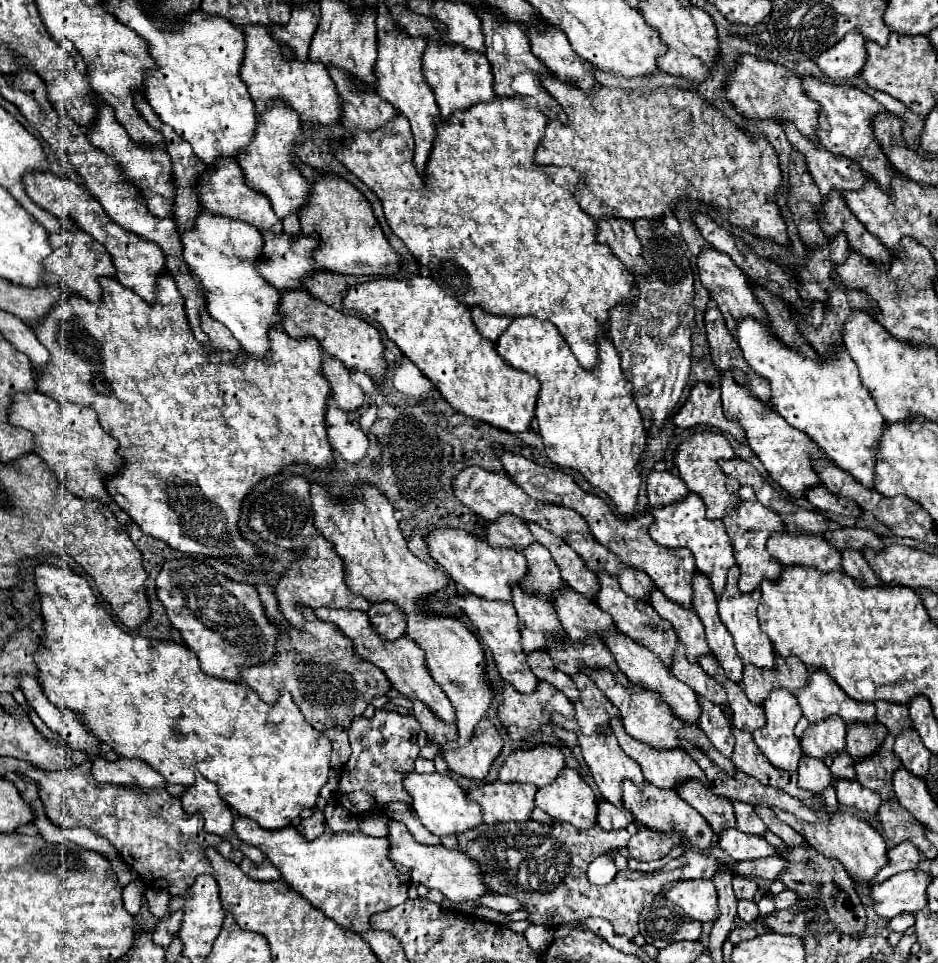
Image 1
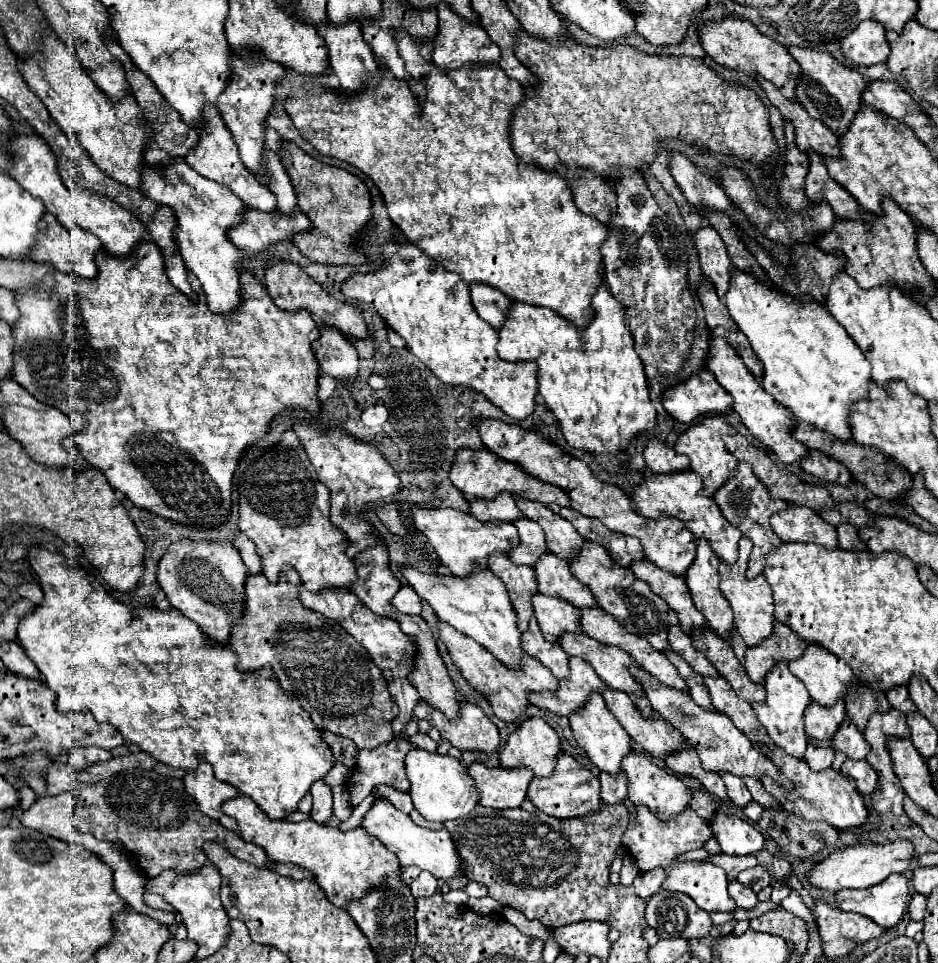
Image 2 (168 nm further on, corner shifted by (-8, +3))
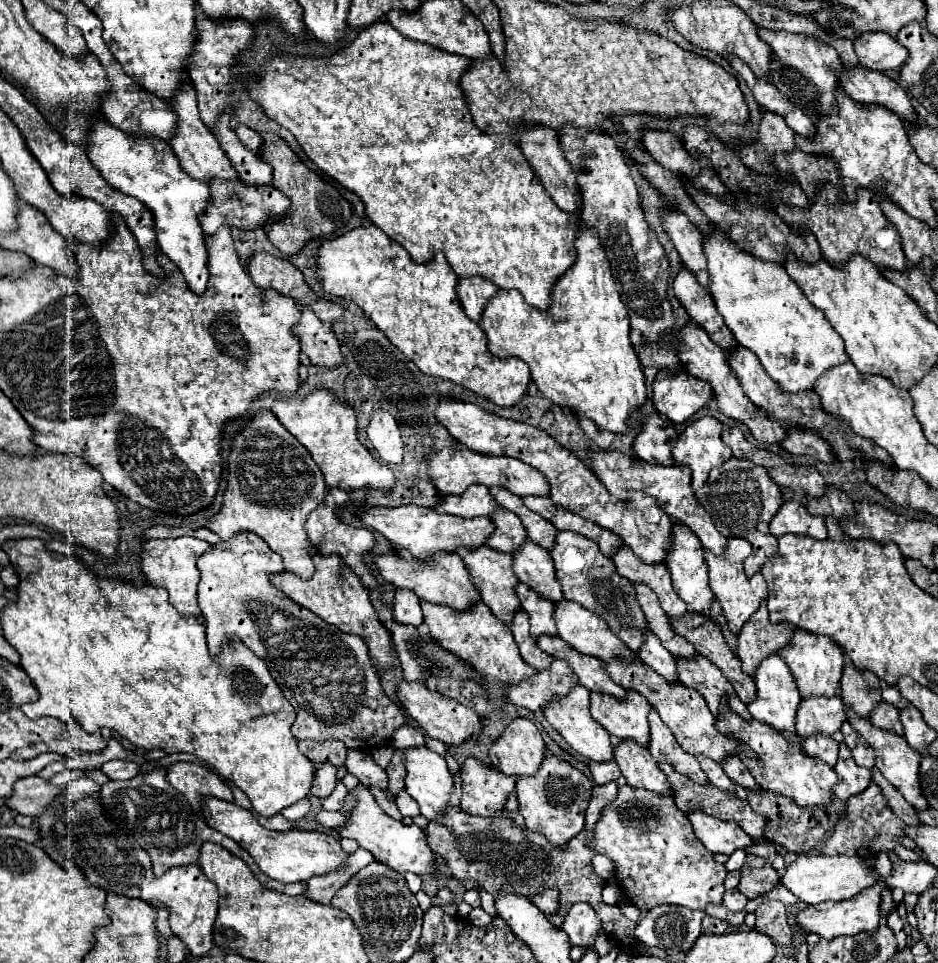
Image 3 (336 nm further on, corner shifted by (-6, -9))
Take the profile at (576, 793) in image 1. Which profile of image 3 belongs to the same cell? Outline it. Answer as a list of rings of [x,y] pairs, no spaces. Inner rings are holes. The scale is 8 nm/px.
[[[548,755],[542,761],[540,773],[536,773],[534,777],[518,777],[516,797],[520,803],[520,815],[524,817],[530,831],[546,835],[546,839],[554,845],[566,845],[570,837],[578,835],[584,829],[584,817],[592,787],[592,781],[578,769],[574,769],[570,763],[560,757]]]

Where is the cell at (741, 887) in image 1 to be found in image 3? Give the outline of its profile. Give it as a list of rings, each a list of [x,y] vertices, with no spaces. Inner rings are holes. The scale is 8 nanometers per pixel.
[[[754,855],[746,857],[740,873],[742,873],[742,879],[738,883],[738,891],[744,893],[748,899],[762,897],[780,883],[780,877],[774,871],[774,867],[766,865],[766,861]]]

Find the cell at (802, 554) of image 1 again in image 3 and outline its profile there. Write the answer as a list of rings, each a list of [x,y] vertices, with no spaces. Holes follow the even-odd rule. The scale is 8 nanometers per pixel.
[[[790,499],[778,509],[774,519],[770,521],[770,533],[774,537],[782,537],[786,533],[792,535],[810,535],[816,541],[824,541],[828,537],[826,523],[822,517],[810,517],[806,507],[796,499]]]

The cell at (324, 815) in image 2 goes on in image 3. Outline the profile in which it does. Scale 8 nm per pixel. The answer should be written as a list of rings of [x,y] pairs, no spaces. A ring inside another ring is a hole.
[[[320,765],[316,767],[316,777],[314,777],[310,793],[318,799],[326,799],[334,791],[336,783],[338,783],[336,769],[332,765]]]

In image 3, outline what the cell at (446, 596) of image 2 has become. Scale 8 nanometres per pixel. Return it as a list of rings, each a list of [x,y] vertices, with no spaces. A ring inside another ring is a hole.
[[[388,553],[388,555],[374,557],[374,563],[376,563],[380,575],[388,583],[392,583],[394,587],[412,589],[420,601],[428,601],[434,605],[446,605],[458,613],[470,611],[476,603],[482,601],[482,595],[480,595],[478,587],[474,585],[472,575],[466,569],[460,555],[450,553],[450,557],[438,557],[438,561],[434,561],[434,565],[422,565],[422,561],[414,561],[414,559],[410,561],[410,557],[402,557],[400,553]]]

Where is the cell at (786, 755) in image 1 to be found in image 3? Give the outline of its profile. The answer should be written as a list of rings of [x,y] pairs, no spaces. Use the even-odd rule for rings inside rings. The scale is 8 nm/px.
[[[770,655],[766,657],[756,675],[754,675],[754,683],[756,683],[756,699],[748,705],[748,711],[750,715],[756,719],[756,721],[762,721],[766,725],[770,725],[772,729],[776,729],[778,733],[782,733],[790,743],[798,743],[798,733],[794,729],[796,725],[796,711],[798,711],[798,705],[802,701],[796,685],[794,685],[794,679],[790,677],[790,669],[786,665],[786,661],[782,661],[780,655]]]

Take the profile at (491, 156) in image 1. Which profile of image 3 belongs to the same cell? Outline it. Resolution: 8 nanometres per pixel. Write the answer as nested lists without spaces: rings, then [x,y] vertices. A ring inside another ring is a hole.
[[[376,23],[360,31],[358,37],[346,49],[340,49],[332,57],[326,57],[326,59],[274,57],[258,71],[258,77],[250,81],[248,91],[252,99],[256,99],[256,103],[262,105],[262,109],[272,121],[280,123],[296,137],[296,141],[300,143],[300,147],[312,159],[316,167],[320,167],[324,173],[334,177],[342,187],[352,189],[356,195],[362,197],[362,201],[366,203],[366,215],[370,223],[374,223],[390,239],[402,245],[416,263],[428,263],[434,259],[436,253],[444,253],[446,261],[450,263],[452,271],[458,277],[478,275],[486,281],[492,281],[498,289],[504,289],[504,291],[516,289],[522,293],[528,305],[532,305],[538,311],[548,311],[552,305],[554,285],[576,261],[574,237],[578,233],[578,215],[570,215],[558,209],[558,205],[552,201],[552,197],[548,195],[540,179],[536,177],[534,169],[530,167],[530,163],[526,161],[526,157],[522,155],[522,151],[510,137],[492,137],[474,125],[470,107],[460,87],[460,77],[470,69],[470,63],[472,61],[468,57],[442,53],[442,49],[434,49],[430,45],[422,45],[420,41],[402,37],[390,23]]]

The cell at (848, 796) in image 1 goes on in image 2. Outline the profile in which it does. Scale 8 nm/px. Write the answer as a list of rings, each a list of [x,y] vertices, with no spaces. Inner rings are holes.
[[[850,757],[844,761],[844,765],[842,765],[842,775],[844,777],[850,777],[850,779],[854,779],[854,783],[856,783],[856,789],[858,789],[858,793],[860,795],[870,795],[874,789],[876,789],[876,781],[878,781],[878,777],[876,777],[876,771],[866,763],[866,761],[852,761]]]

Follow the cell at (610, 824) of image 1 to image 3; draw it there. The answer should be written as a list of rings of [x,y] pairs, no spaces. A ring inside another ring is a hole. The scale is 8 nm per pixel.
[[[590,761],[588,767],[590,767],[590,771],[592,771],[592,781],[594,781],[594,785],[606,785],[606,783],[610,783],[610,781],[618,781],[618,777],[620,777],[616,761],[604,761],[602,765],[598,765],[596,761]]]

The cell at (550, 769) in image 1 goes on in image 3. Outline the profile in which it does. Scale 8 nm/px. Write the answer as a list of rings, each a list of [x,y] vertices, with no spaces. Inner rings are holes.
[[[518,717],[492,745],[490,749],[492,767],[494,755],[498,759],[496,769],[502,771],[504,775],[530,777],[538,773],[540,763],[546,757],[546,745],[538,727],[530,719]]]

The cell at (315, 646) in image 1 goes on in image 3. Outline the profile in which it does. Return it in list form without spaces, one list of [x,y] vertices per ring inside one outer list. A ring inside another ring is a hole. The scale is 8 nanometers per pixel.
[[[240,533],[234,541],[212,545],[212,549],[198,559],[198,569],[200,569],[198,605],[206,621],[210,655],[218,657],[224,645],[242,641],[248,649],[252,649],[258,657],[262,657],[274,681],[282,689],[284,697],[290,701],[290,705],[296,711],[292,733],[298,739],[316,739],[316,741],[338,739],[346,745],[346,749],[360,749],[366,753],[372,753],[378,747],[392,741],[392,733],[404,725],[404,713],[382,691],[378,671],[366,653],[366,645],[362,645],[360,637],[334,629],[332,625],[324,623],[318,615],[286,599],[284,593],[272,585],[270,575],[284,573],[282,557],[278,557],[278,553],[268,549],[268,545],[258,535]]]

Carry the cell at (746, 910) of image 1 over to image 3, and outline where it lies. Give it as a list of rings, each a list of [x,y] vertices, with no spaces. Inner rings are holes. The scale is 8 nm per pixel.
[[[732,889],[732,891],[726,891],[726,893],[724,893],[724,905],[726,905],[730,911],[742,911],[746,903],[748,903],[748,899],[746,899],[738,889]]]

